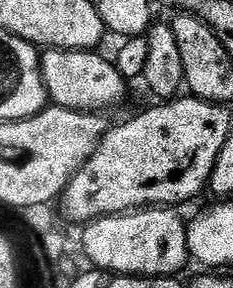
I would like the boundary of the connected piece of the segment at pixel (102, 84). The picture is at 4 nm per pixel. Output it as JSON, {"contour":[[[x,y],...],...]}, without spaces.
{"contour":[[[59,48],[43,51],[40,56],[42,81],[47,97],[57,107],[71,108],[77,112],[107,110],[122,100],[128,88],[127,81],[116,70],[113,59],[101,56],[101,51],[65,52]]]}

